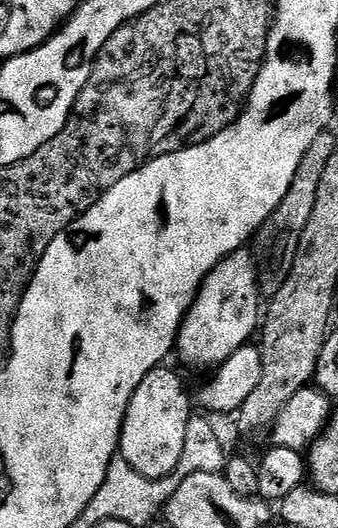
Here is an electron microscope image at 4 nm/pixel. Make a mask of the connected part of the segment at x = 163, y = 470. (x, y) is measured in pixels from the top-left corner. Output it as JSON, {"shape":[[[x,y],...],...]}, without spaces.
{"shape":[[[160,367],[149,371],[145,379],[133,391],[133,399],[129,399],[129,407],[125,411],[125,419],[119,436],[118,456],[133,467],[133,471],[141,471],[149,479],[167,477],[181,463],[181,455],[187,446],[187,424],[191,421],[191,397],[183,390],[183,381],[168,367]]]}

